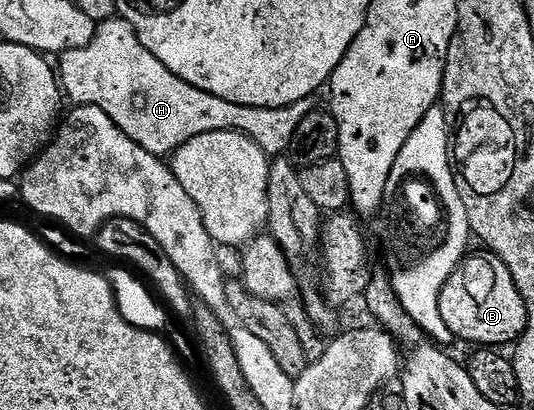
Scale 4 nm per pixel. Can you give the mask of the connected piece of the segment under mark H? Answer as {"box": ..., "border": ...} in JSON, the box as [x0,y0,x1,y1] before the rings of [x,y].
{"box":[56,18,316,158],"border":[[[115,18],[103,20],[95,27],[92,42],[88,46],[79,48],[67,48],[61,53],[59,64],[56,64],[56,72],[60,77],[60,87],[67,97],[74,99],[75,105],[87,104],[96,106],[136,142],[136,146],[144,146],[148,154],[166,158],[174,153],[184,142],[192,142],[200,134],[209,132],[243,132],[247,138],[254,140],[260,150],[264,150],[271,158],[281,157],[289,153],[290,143],[296,134],[296,126],[304,122],[309,112],[315,111],[316,104],[313,99],[301,100],[287,108],[253,108],[252,106],[240,106],[236,102],[224,102],[224,98],[216,98],[212,94],[204,94],[204,90],[196,90],[196,86],[188,86],[184,78],[176,78],[152,50],[148,50],[140,42],[136,30],[127,20]]]}

